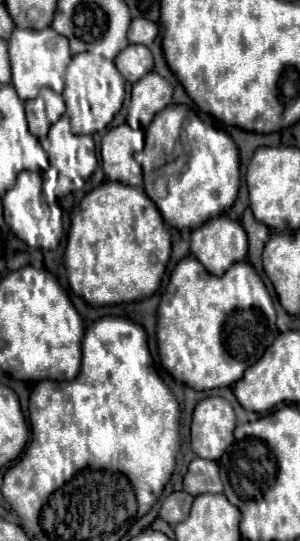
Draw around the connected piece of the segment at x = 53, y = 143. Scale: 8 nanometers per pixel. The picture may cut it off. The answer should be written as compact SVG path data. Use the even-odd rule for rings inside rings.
M61 115L55 121L47 135L41 139L49 159L49 168L43 173L43 198L52 203L65 197L67 193L83 189L85 181L97 169L97 155L95 155L95 141L91 135L75 135L69 129L69 117Z

